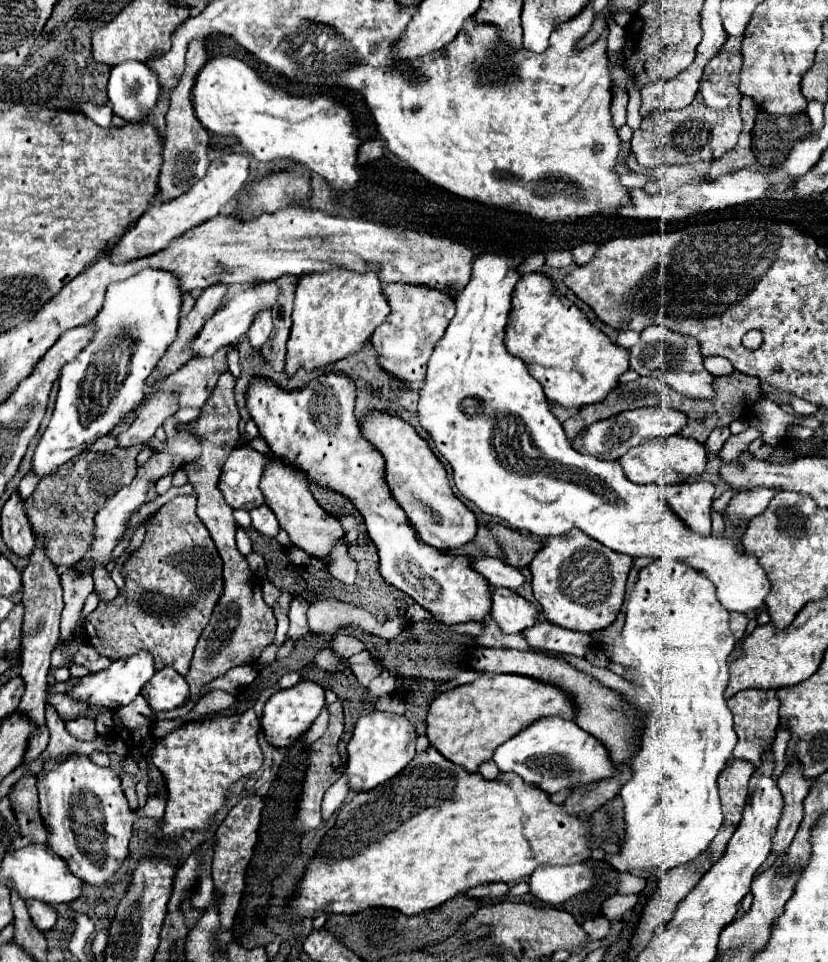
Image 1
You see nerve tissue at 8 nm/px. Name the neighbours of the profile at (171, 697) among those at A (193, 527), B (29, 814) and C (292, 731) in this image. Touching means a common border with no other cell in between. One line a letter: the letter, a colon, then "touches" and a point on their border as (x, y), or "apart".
A: touches (172, 669)
B: apart
C: apart

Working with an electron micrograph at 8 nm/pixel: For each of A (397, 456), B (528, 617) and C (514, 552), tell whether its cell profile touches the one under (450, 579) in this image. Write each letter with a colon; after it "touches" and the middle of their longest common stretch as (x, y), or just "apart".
A: touches (390, 490)
B: touches (491, 601)
C: apart

